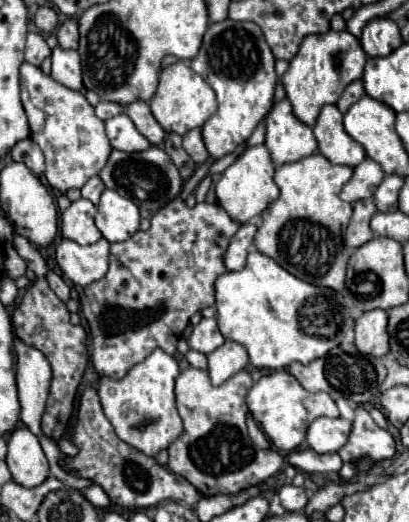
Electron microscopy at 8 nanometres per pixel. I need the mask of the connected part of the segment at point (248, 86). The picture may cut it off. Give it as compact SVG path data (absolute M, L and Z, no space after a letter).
M220 21L212 23L202 39L202 47L190 65L204 77L218 97L218 111L202 125L202 137L212 159L232 153L244 143L258 123L272 109L272 99L278 83L274 71L274 55L262 35L262 29L252 21Z

